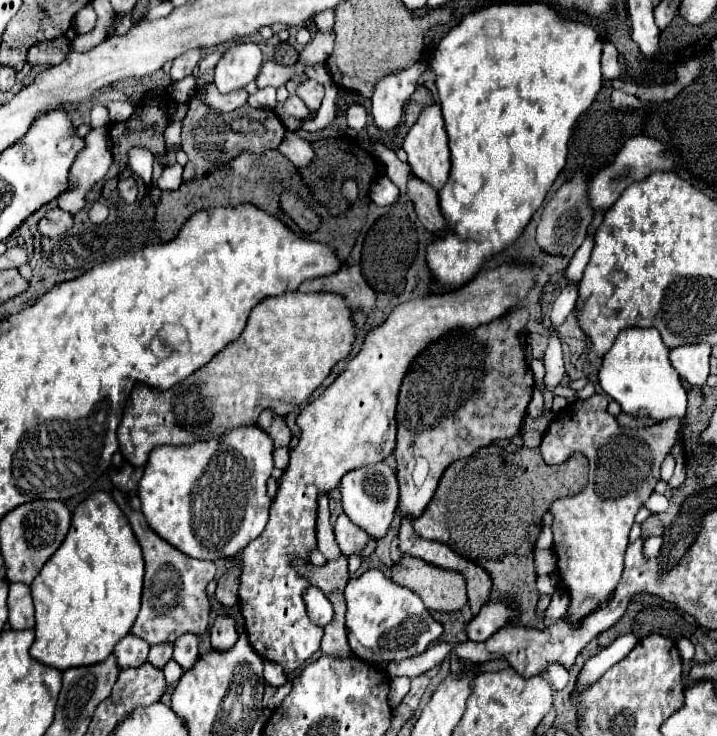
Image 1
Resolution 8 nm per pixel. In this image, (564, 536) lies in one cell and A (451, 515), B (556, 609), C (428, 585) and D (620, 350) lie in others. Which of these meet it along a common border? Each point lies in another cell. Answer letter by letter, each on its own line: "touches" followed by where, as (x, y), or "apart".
A: touches (587, 479)
B: touches (570, 598)
C: apart
D: touches (669, 419)

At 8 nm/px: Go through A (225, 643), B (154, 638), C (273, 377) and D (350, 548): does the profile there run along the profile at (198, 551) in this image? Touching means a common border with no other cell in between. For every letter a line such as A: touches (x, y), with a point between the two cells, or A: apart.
A: apart
B: touches (169, 543)
C: touches (195, 441)
D: apart

